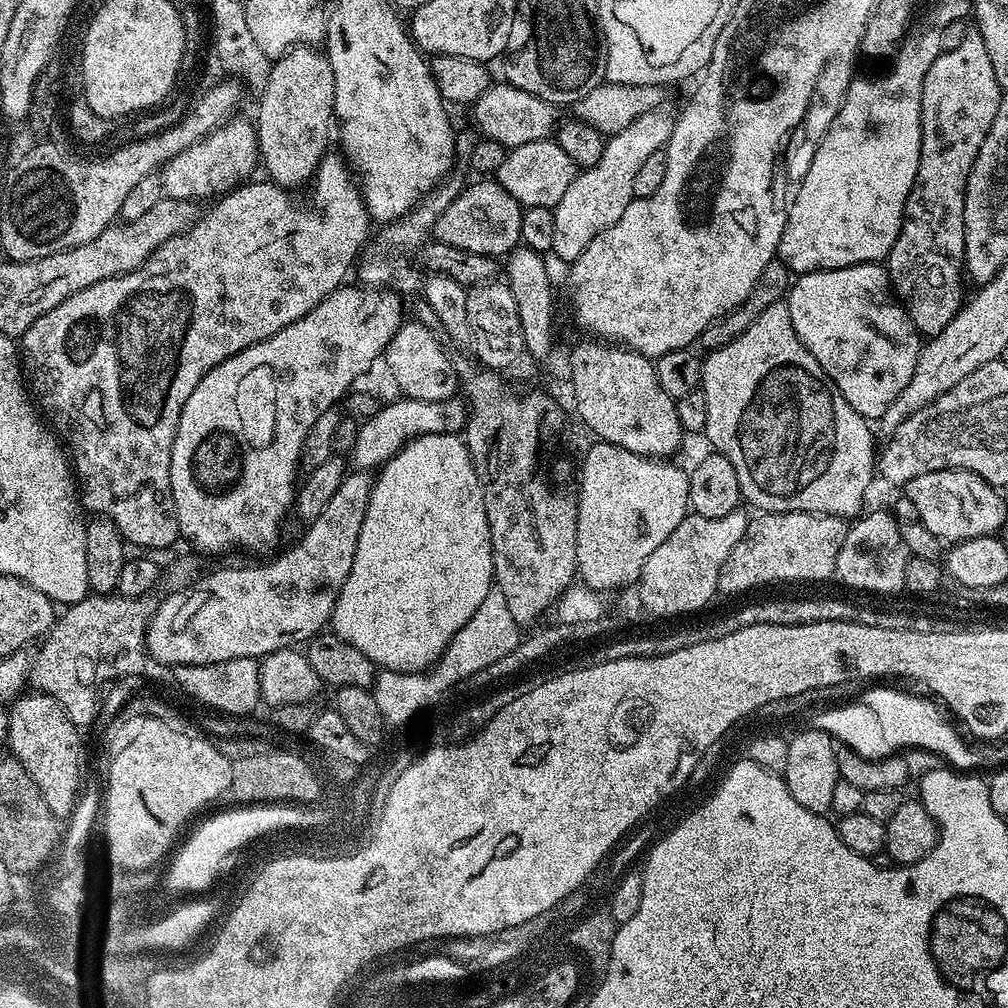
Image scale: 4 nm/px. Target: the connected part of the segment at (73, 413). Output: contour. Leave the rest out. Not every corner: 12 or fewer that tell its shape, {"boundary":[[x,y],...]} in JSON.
{"boundary":[[326,154],[224,193],[54,306],[22,368],[81,505],[181,539],[170,450],[214,366],[369,243]]}

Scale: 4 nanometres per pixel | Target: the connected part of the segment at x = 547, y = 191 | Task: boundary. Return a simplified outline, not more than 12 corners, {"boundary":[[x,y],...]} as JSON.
{"boundary":[[555,139],[511,149],[494,179],[525,209],[555,209],[577,171]]}

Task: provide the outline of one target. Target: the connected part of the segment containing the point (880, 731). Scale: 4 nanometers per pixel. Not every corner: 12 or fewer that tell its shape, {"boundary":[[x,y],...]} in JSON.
{"boundary":[[884,692],[811,717],[871,760],[925,748],[980,768],[931,699]]}

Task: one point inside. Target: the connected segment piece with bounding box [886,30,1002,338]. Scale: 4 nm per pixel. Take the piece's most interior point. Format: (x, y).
(960, 96)

